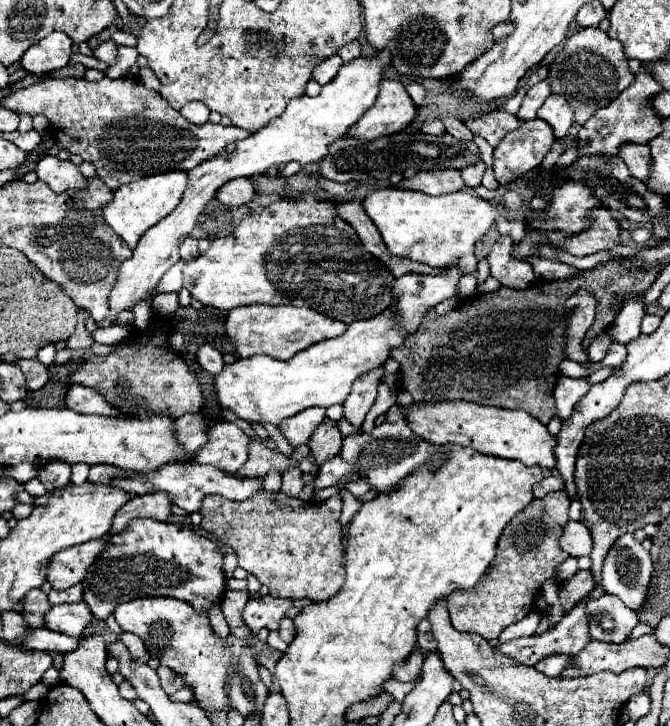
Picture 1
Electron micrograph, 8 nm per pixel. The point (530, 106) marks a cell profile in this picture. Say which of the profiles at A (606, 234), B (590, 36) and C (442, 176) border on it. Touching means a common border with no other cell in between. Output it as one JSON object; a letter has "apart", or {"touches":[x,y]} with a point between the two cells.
{"A":"apart","B":{"touches":[549,85]},"C":"apart"}

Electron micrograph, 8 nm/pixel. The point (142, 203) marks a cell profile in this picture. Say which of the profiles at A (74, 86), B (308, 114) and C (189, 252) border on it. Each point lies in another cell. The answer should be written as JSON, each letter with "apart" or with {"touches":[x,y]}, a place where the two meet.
{"A":{"touches":[149,176]},"B":{"touches":[168,213]},"C":"apart"}

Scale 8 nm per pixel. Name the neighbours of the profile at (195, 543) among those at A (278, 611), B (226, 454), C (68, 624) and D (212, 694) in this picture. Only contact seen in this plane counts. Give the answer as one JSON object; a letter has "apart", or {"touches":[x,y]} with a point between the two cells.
{"A":"apart","B":"apart","C":{"touches":[89,609]},"D":{"touches":[162,596]}}

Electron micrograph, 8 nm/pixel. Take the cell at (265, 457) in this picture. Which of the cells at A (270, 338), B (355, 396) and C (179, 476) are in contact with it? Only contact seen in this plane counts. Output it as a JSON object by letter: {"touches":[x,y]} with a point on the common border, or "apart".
{"A":"apart","B":"apart","C":{"touches":[248,477]}}

